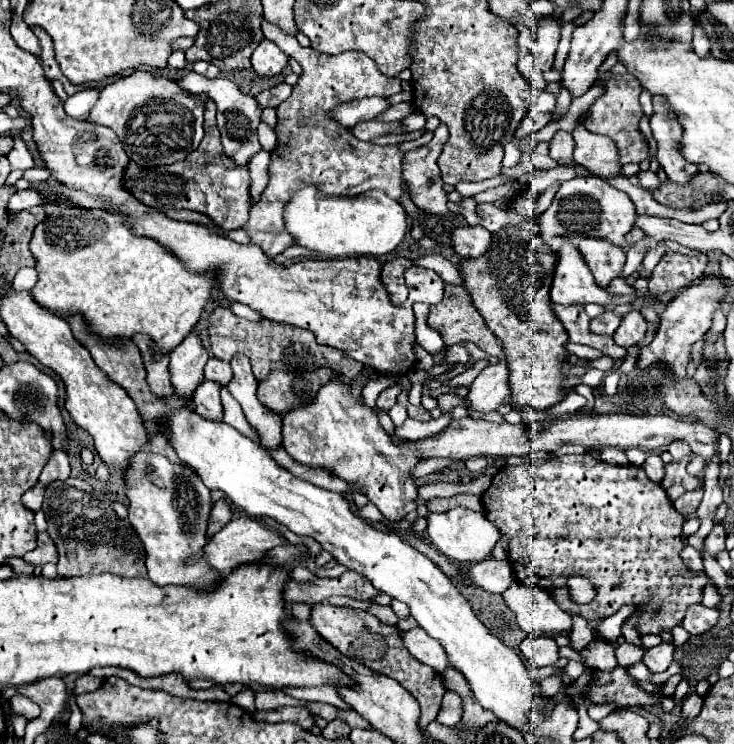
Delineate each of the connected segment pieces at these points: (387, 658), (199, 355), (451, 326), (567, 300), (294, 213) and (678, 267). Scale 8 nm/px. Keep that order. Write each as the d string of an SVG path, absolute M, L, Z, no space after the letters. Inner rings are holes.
M331 604L313 606L311 624L319 632L319 636L325 638L329 644L333 644L343 656L347 656L375 672L381 672L389 678L395 678L405 690L409 690L421 706L421 728L425 728L429 722L435 720L435 716L441 708L441 698L445 694L441 676L437 676L437 672L433 672L433 668L421 664L419 660L415 660L409 654L409 650L403 646L403 640L397 634L395 626L383 624L381 620L377 620L373 614L369 614L365 610L337 608Z
M191 332L171 354L169 354L169 372L171 384L175 388L175 396L187 400L191 404L191 396L203 380L203 366L209 360L207 350L203 348L199 336Z
M447 284L445 288L445 296L441 300L441 304L435 304L430 307L429 312L429 326L433 330L437 330L443 338L443 344L445 348L453 346L453 344L459 344L459 342L475 342L477 346L483 348L483 352L491 354L491 356L501 356L503 350L501 350L501 344L497 338L493 338L493 334L489 332L489 328L485 326L481 314L473 308L471 304L471 298L469 294L465 292L465 288L461 286L453 286L453 284Z
M569 238L559 240L559 262L555 268L553 276L553 286L551 286L551 302L561 304L561 306L571 306L571 304L627 304L638 297L646 294L635 290L629 295L612 295L599 288L593 280L593 274L589 272L587 264L583 262L583 256L577 252L573 242Z
M305 186L287 202L285 228L291 232L295 244L317 252L325 258L347 256L383 256L389 254L405 236L407 214L401 204L381 190L369 190L355 198L323 196L313 186Z
M665 254L661 262L655 266L651 280L649 280L649 290L651 292L671 292L671 290L681 290L685 284L691 284L693 280L703 276L707 264L705 254Z

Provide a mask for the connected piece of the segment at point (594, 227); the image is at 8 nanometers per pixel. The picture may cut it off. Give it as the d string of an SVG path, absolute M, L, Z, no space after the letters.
M573 178L565 182L551 206L541 214L541 226L551 236L593 236L609 240L611 244L627 250L631 244L625 240L625 234L633 228L635 206L625 192L615 190L605 180L591 178Z

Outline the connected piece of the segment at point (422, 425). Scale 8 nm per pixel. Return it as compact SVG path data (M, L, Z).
M445 414L445 416L441 416L437 420L429 420L429 422L407 418L399 428L395 428L391 432L391 436L399 438L399 440L421 440L421 438L439 434L443 428L449 426L449 422L451 422L451 414Z

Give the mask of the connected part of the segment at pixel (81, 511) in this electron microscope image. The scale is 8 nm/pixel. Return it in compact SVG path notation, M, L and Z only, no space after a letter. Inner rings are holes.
M79 478L55 480L45 490L43 512L49 518L47 534L53 538L59 562L57 574L59 578L73 578L73 576L87 576L87 574L121 574L121 576L139 576L147 578L145 570L145 548L131 528L127 520L121 520L115 510L111 508L111 500L107 494L95 490L91 484ZM53 500L55 500L55 524L53 524Z

